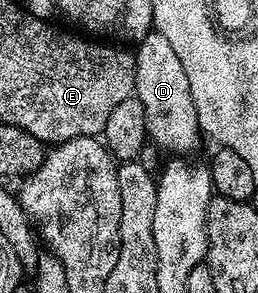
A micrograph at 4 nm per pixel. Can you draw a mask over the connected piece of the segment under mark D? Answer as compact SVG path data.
M154 31L138 42L135 55L135 92L141 107L145 107L145 123L149 141L161 151L171 155L191 155L201 142L201 130L197 123L197 107L193 107L193 95L189 91L189 79L181 59L165 40L165 35Z

